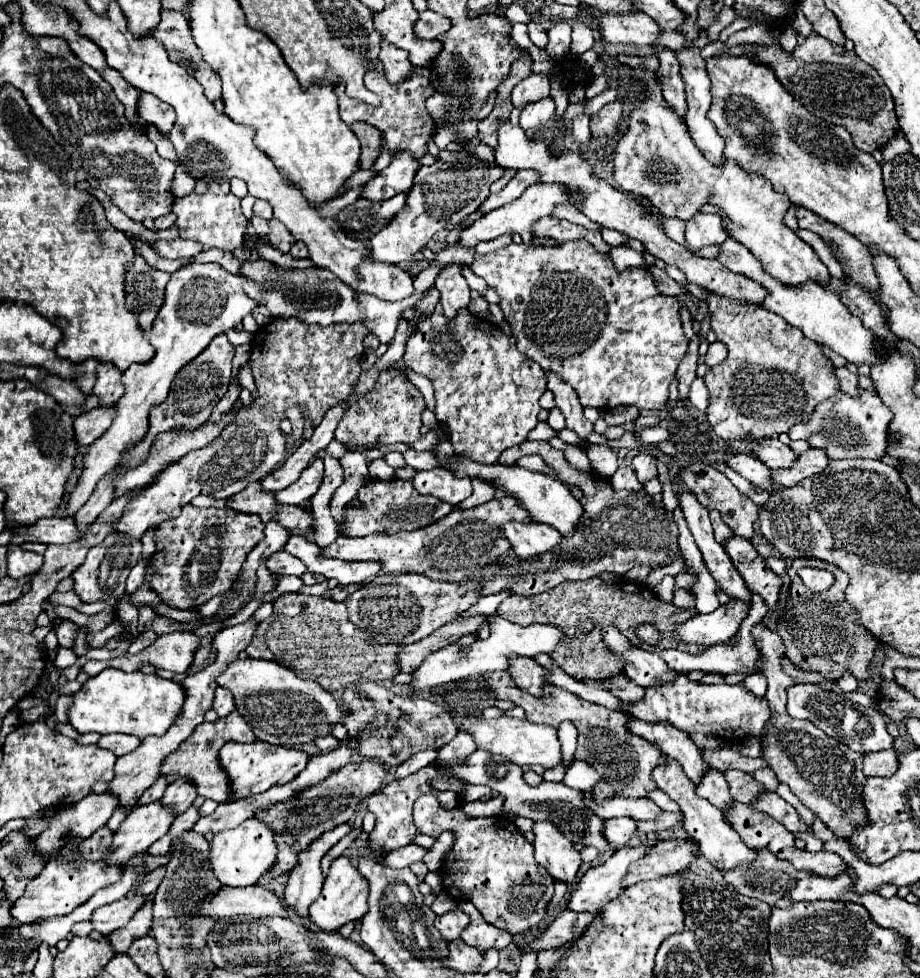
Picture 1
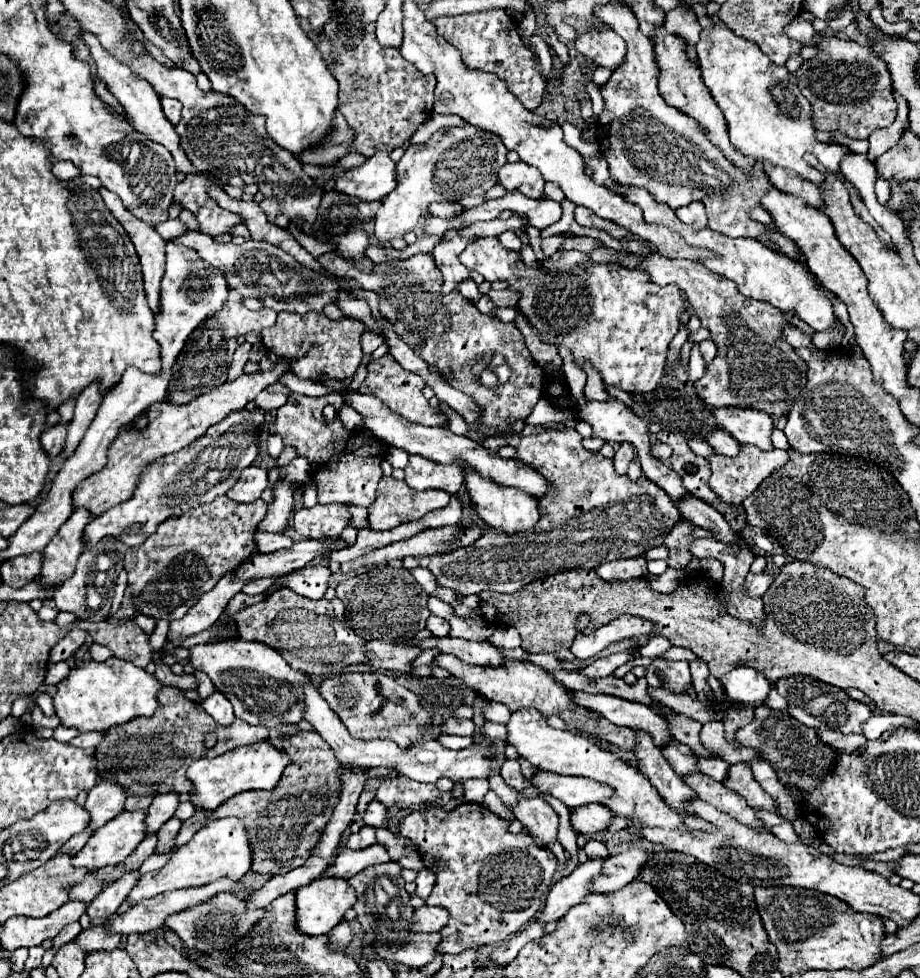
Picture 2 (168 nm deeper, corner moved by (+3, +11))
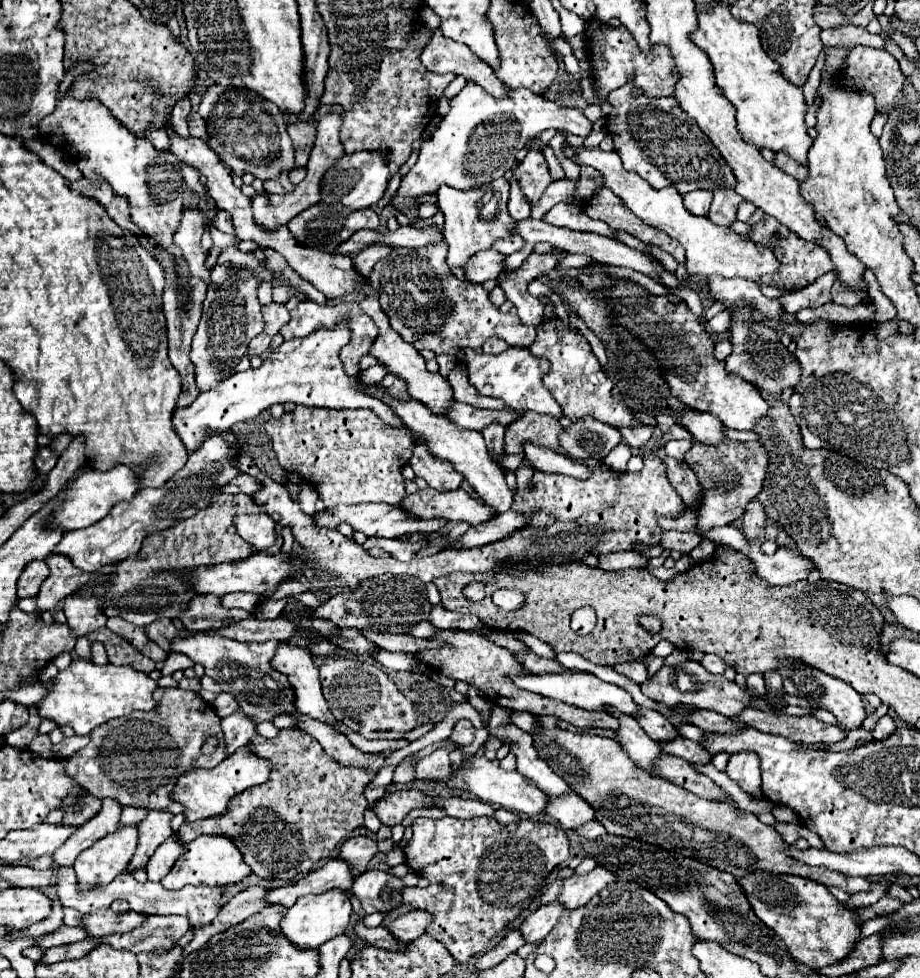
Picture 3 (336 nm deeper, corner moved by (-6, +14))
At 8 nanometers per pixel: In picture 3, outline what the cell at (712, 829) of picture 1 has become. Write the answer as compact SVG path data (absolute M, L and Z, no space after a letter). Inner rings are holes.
M608 709L608 713L612 717L616 717L620 721L620 729L616 731L616 741L618 745L622 745L622 749L626 749L628 757L642 767L644 771L652 773L652 765L654 759L662 753L660 745L656 741L652 741L644 729L636 723L636 719L632 715L626 713L618 713L616 709Z

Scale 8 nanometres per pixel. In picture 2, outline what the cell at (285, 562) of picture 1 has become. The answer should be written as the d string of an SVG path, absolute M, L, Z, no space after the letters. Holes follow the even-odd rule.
M255 532L255 542L261 554L269 554L269 552L277 552L281 548L289 548L293 544L293 540L285 534L265 534L265 532Z

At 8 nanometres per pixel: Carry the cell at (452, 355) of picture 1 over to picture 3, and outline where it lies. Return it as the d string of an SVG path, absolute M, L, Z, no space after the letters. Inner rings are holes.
M442 239L416 249L394 249L388 257L384 257L374 265L370 283L380 293L380 305L382 311L388 315L392 329L404 341L412 343L418 351L430 349L434 353L454 355L456 359L462 357L464 349L480 349L488 337L500 337L510 347L530 347L534 343L536 329L524 325L516 313L502 313L498 307L494 307L488 299L488 291L484 291L482 285L472 285L456 279L450 273L450 267L446 265L446 251L448 245Z

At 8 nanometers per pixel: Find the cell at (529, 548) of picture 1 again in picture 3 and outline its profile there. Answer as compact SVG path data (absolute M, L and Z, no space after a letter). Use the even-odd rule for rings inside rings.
M358 383L358 389L362 389L362 393L378 397L382 403L390 405L394 409L394 415L402 421L402 425L410 431L410 435L414 437L414 441L422 443L428 447L428 451L440 459L446 459L454 465L454 469L464 475L464 479L468 477L470 487L478 493L478 497L492 509L496 509L498 513L504 513L512 507L514 503L514 493L508 489L506 479L504 479L504 469L488 455L486 443L482 439L480 431L470 431L470 429L458 429L454 423L450 423L446 417L438 417L434 413L430 413L430 409L426 409L426 405L422 405L420 401L408 399L408 401L400 401L396 397L390 397L386 393L386 389L380 383Z

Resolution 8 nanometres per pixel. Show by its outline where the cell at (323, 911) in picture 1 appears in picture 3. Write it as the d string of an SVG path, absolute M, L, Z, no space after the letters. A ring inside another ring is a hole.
M332 889L328 893L306 895L300 901L296 901L282 917L280 929L288 937L288 941L294 943L294 947L318 949L322 943L326 943L326 941L330 941L346 931L346 927L350 923L350 913L352 913L350 899L340 889Z

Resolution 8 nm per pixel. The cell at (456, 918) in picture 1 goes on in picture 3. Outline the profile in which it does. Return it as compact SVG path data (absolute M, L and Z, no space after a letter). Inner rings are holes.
M408 911L396 919L392 919L386 929L402 943L414 941L414 937L420 937L426 933L428 923L432 921L432 915L426 911Z

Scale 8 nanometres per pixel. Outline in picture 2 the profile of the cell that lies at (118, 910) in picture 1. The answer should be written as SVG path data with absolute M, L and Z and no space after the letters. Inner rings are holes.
M221 818L217 822L211 822L209 826L201 828L185 846L181 846L175 856L157 872L141 876L137 886L129 892L127 902L129 906L139 904L141 900L153 898L157 894L177 890L177 888L189 888L189 886L203 886L219 878L231 878L241 880L245 872L251 870L253 858L251 858L251 844L249 836L245 832L245 824L237 818Z

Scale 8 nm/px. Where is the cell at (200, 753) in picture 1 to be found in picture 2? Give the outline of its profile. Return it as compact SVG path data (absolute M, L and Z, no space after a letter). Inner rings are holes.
M163 686L157 700L163 702L159 712L155 712L151 718L129 720L117 728L109 728L95 752L99 774L117 780L129 794L191 792L193 782L185 776L185 772L189 764L197 760L193 752L227 752L269 738L269 730L265 726L251 726L239 718L235 718L229 728L221 728L221 724L217 724L199 702L187 700L183 690L175 686ZM207 734L215 734L217 738L213 748L205 746Z

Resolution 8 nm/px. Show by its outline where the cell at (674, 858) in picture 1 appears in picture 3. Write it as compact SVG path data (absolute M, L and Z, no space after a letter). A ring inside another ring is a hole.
M596 867L586 875L572 875L562 883L562 891L556 897L556 901L562 903L564 909L570 909L570 911L578 909L614 881L616 881L616 875L604 867Z

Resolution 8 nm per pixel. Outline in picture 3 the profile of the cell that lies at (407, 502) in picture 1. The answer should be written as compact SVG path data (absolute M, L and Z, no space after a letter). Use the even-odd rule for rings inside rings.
M420 489L414 495L408 495L402 503L402 509L406 509L410 515L420 519L430 517L442 517L446 521L466 521L472 527L480 525L484 521L490 521L490 517L496 517L494 509L488 505L478 503L474 497L470 497L464 489L456 491L434 491L434 489Z

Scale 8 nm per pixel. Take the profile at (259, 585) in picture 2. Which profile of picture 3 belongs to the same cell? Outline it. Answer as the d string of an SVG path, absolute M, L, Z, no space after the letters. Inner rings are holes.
M232 593L222 597L222 607L224 609L246 609L252 611L252 607L256 607L260 595L250 595L250 593Z

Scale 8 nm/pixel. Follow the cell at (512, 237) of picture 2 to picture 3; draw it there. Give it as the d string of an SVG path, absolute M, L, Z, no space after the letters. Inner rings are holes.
M510 235L510 237L506 237L506 239L494 241L492 249L496 249L496 251L502 253L502 255L510 255L510 253L522 249L522 239L518 239L518 235Z

